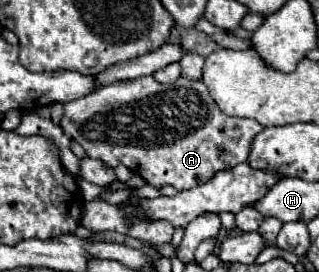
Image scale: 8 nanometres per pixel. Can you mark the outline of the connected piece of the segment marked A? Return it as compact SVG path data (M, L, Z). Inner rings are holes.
M151 75L125 83L109 83L97 87L85 97L65 103L63 109L65 113L59 127L69 139L77 141L91 159L101 159L109 167L125 165L155 189L173 185L179 191L187 191L189 187L207 183L217 171L227 171L237 163L245 163L253 137L263 129L253 119L225 115L211 99L203 81L191 81L185 77L179 77L171 85L157 83Z

